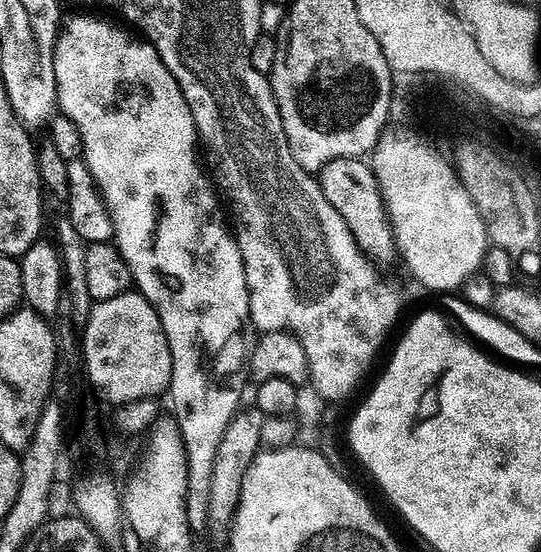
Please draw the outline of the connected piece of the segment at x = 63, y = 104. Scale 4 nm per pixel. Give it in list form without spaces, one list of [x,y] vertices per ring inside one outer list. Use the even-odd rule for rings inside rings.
[[[70,16],[67,20],[65,17],[61,21],[56,46],[54,47],[56,94],[58,95],[56,108],[61,115],[69,118],[72,126],[76,126],[76,130],[80,134],[81,159],[86,161],[88,170],[94,179],[97,193],[102,197],[102,204],[110,215],[113,228],[112,243],[128,266],[133,287],[141,292],[142,297],[154,307],[160,318],[160,326],[164,330],[166,345],[172,354],[172,378],[168,389],[171,408],[169,411],[172,413],[175,422],[179,424],[187,456],[187,520],[191,529],[205,529],[208,524],[206,510],[208,508],[212,462],[215,461],[216,446],[220,446],[220,438],[224,438],[224,430],[228,430],[228,422],[233,418],[235,412],[239,411],[238,391],[242,388],[241,372],[244,372],[248,364],[248,340],[246,344],[246,328],[248,329],[250,318],[248,286],[244,278],[244,262],[240,258],[238,244],[234,241],[231,229],[224,219],[224,212],[220,207],[216,189],[213,183],[208,182],[207,173],[200,163],[200,141],[192,118],[192,110],[188,110],[188,102],[184,98],[176,78],[172,78],[168,66],[164,66],[164,62],[158,51],[154,49],[153,44],[141,35],[135,34],[129,27],[126,28],[121,28],[120,25],[113,24],[110,20],[101,20],[98,16]]]

